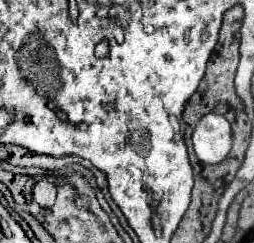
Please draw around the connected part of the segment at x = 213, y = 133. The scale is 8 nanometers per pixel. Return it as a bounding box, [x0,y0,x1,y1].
[193,113,231,165]

